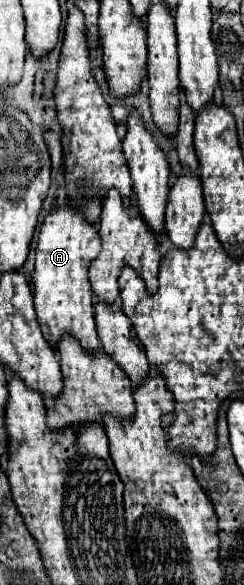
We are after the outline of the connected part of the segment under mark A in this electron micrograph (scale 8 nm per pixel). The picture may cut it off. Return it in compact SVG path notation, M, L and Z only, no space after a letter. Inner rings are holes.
M69 206L55 208L43 222L37 254L35 254L35 272L33 272L33 290L35 290L35 312L41 326L41 332L51 348L57 348L61 338L69 334L83 346L87 352L97 352L101 342L95 330L93 314L93 292L87 278L87 266L99 256L101 238L95 226L83 220L77 210Z

